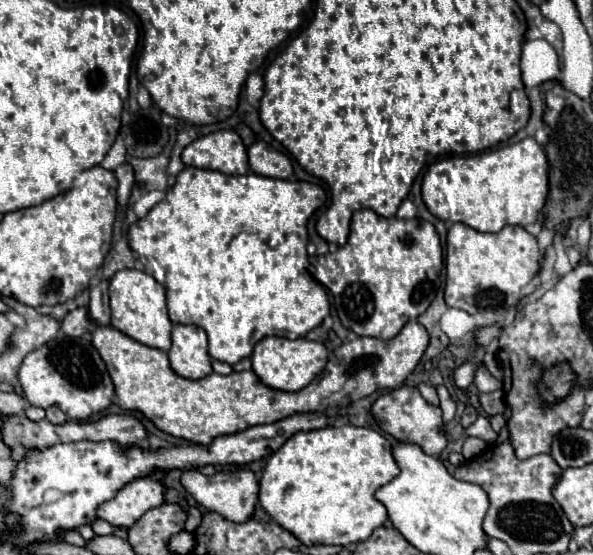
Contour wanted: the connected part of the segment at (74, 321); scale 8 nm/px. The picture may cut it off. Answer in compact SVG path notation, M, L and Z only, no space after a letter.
M75 308L69 312L63 322L61 322L61 332L69 338L79 338L87 330L89 320L87 320L87 308Z

